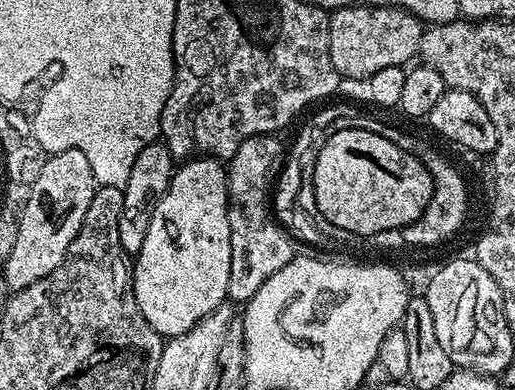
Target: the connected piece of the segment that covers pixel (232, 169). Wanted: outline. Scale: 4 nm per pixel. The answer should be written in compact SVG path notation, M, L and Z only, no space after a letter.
M274 134L254 135L233 153L227 176L227 212L229 213L229 289L227 299L235 305L246 305L277 269L285 269L297 250L283 227L275 223L271 212L271 186L276 185L284 168L283 147Z

